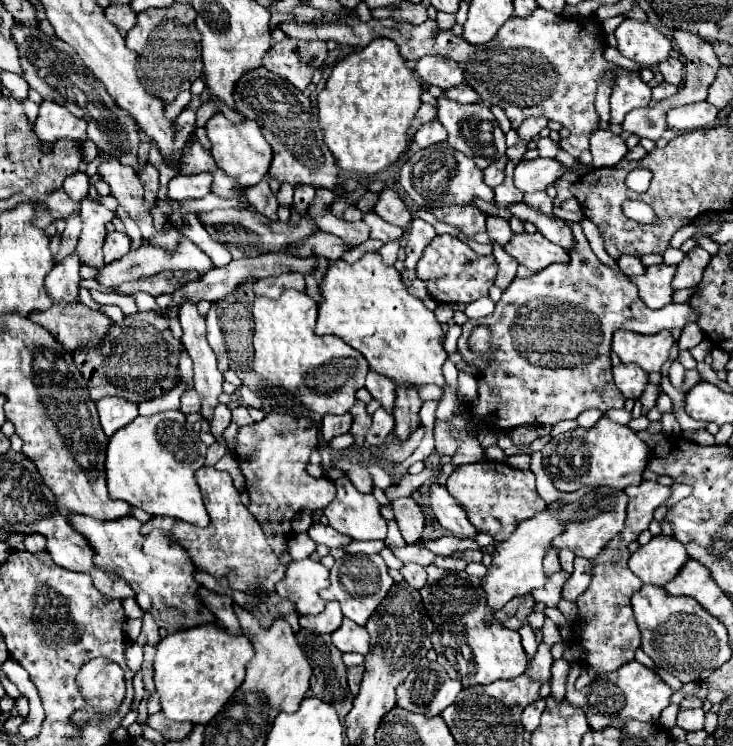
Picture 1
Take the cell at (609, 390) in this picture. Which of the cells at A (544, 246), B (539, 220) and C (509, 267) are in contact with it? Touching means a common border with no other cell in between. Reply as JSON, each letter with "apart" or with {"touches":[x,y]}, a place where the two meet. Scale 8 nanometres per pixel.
{"A":{"touches":[555,263]},"B":{"touches":[573,237]},"C":{"touches":[509,284]}}

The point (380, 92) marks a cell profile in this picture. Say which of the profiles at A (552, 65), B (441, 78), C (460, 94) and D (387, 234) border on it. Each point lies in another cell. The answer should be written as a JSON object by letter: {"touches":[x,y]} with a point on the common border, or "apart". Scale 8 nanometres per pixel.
{"A":{"touches":[391,42]},"B":{"touches":[419,78]},"C":"apart","D":"apart"}

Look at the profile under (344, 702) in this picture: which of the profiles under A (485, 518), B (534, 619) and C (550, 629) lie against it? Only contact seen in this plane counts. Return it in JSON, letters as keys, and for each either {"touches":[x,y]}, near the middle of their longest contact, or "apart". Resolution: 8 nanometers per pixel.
{"A":"apart","B":"apart","C":"apart"}

